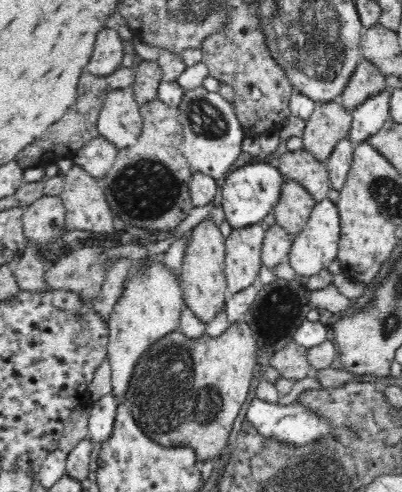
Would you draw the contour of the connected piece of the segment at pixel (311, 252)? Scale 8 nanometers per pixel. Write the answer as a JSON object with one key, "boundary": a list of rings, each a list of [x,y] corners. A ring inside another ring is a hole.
{"boundary":[[[328,199],[317,203],[308,216],[306,226],[293,236],[292,248],[288,254],[289,263],[297,278],[304,280],[326,269],[338,256],[340,235],[340,213],[337,204]]]}

